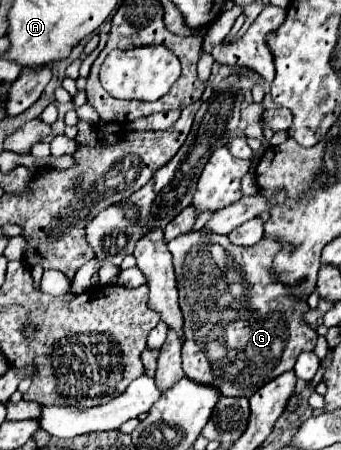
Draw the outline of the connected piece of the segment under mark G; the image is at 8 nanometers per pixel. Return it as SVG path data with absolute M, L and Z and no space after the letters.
M188 231L168 243L174 257L174 271L180 291L180 307L184 315L184 347L182 361L184 373L200 383L216 383L222 395L252 397L264 383L272 381L282 371L294 369L294 363L302 351L316 347L318 333L304 321L304 313L310 309L306 299L296 297L292 287L278 281L274 273L274 257L284 249L284 243L274 237L264 237L252 247L234 245L228 235L214 235L200 231Z

